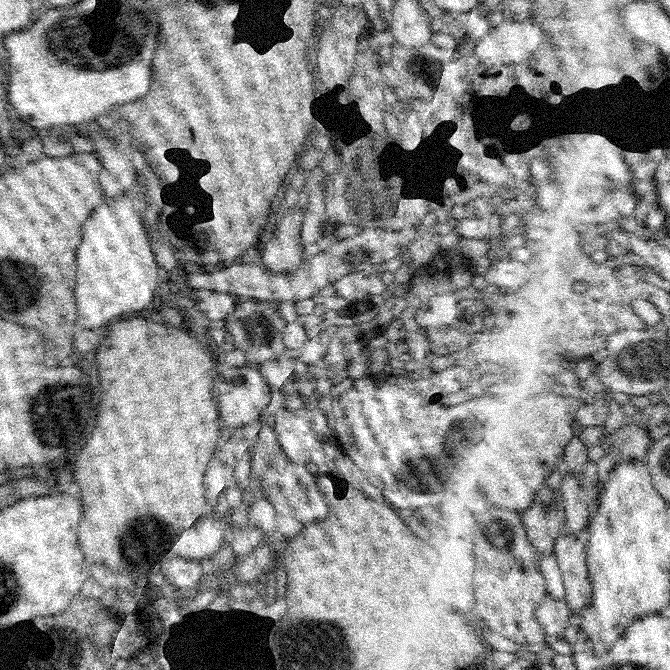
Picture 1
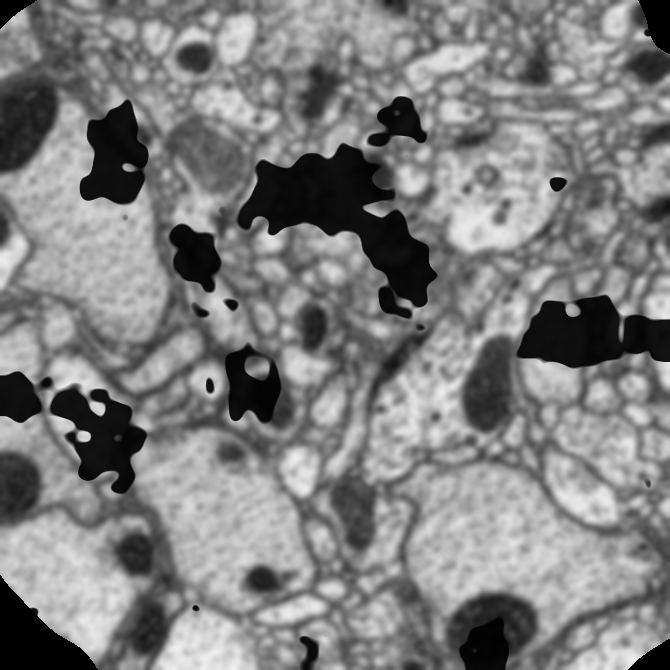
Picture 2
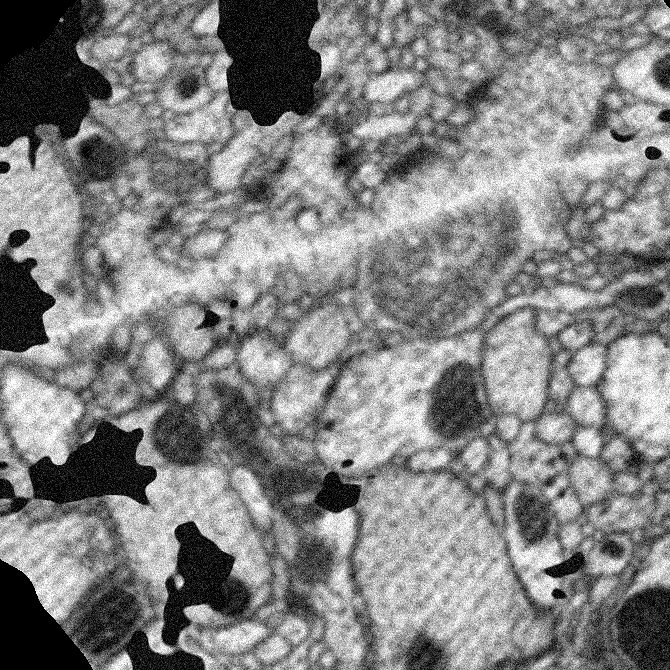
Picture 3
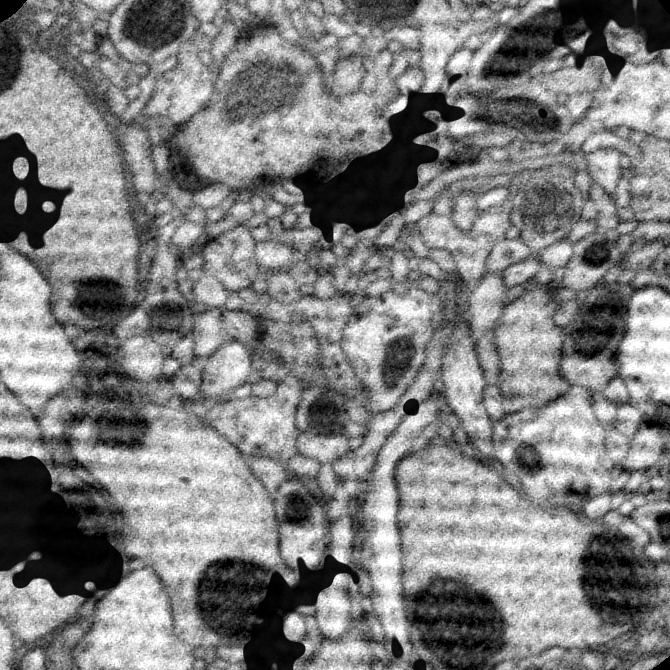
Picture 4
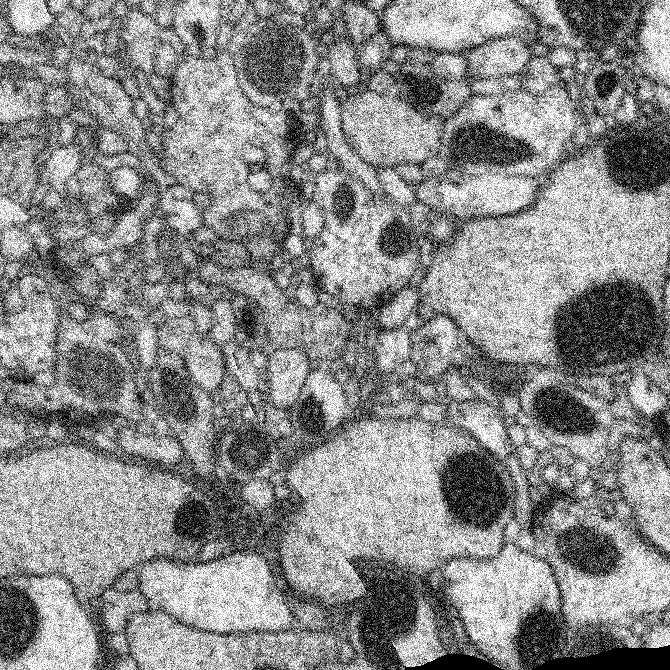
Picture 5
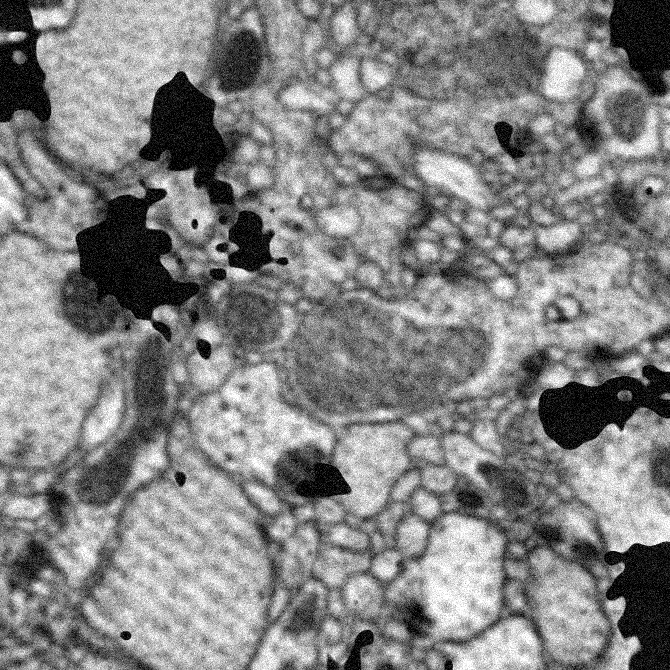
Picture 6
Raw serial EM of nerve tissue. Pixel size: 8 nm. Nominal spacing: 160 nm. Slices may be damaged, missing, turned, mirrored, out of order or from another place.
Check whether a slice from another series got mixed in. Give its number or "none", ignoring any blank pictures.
none

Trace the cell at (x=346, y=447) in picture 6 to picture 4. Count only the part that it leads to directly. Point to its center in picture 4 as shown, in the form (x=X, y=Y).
(x=530, y=344)

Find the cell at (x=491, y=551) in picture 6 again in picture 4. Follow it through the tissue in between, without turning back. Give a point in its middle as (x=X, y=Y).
(x=664, y=348)

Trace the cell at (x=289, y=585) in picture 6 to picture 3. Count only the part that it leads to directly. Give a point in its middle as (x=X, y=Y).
(x=496, y=470)

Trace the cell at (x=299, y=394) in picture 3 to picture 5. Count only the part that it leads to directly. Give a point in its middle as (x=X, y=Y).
(x=287, y=373)

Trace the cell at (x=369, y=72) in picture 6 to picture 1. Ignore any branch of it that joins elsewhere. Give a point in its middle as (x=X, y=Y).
(x=509, y=43)

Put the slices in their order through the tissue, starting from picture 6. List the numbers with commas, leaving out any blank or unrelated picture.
6, 3, 2, 1, 5, 4

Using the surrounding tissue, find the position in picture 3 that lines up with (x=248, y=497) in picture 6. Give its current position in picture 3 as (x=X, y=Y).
(x=429, y=470)

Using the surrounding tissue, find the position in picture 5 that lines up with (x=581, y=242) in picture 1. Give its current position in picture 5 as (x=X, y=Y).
(x=149, y=140)

